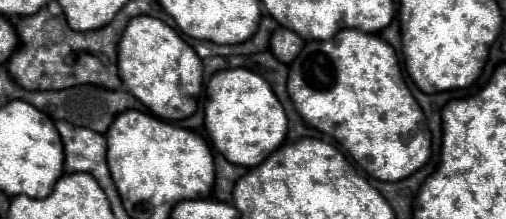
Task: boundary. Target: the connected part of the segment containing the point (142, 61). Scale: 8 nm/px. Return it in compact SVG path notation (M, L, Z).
M135 16L129 20L119 42L119 76L135 98L155 116L183 120L197 110L197 96L203 88L203 62L197 52L163 20Z

